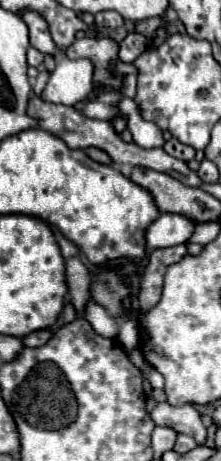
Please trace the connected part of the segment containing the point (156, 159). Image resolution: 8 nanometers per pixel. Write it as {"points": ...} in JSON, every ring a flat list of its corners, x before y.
{"points":[[32,95,30,105,28,105,28,115,38,119,40,129,60,137,68,147,72,149,86,149,86,147,98,147,102,151,106,151,114,163,130,163,130,165,138,165,138,167,150,167,154,171,158,171,158,167,168,167,168,175,172,175,174,179,178,179,182,185,188,187,198,187,200,185,200,177,190,171,186,167,184,161,170,157,164,149,142,149,136,143,126,143,122,141,122,137,114,131,114,127,110,125,110,121,98,121,98,119,88,119,82,113,78,113,74,107,66,107,66,105,54,105,54,103,46,103,38,97]]}

